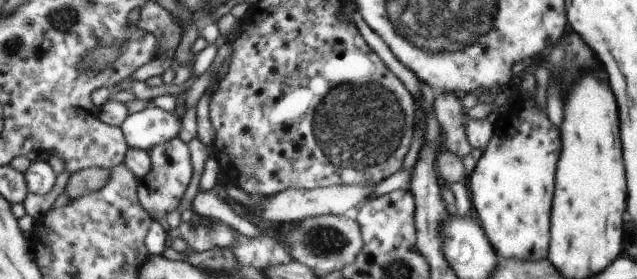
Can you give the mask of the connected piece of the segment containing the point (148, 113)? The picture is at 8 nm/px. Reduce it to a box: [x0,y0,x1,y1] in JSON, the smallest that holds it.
[120,104,181,151]

